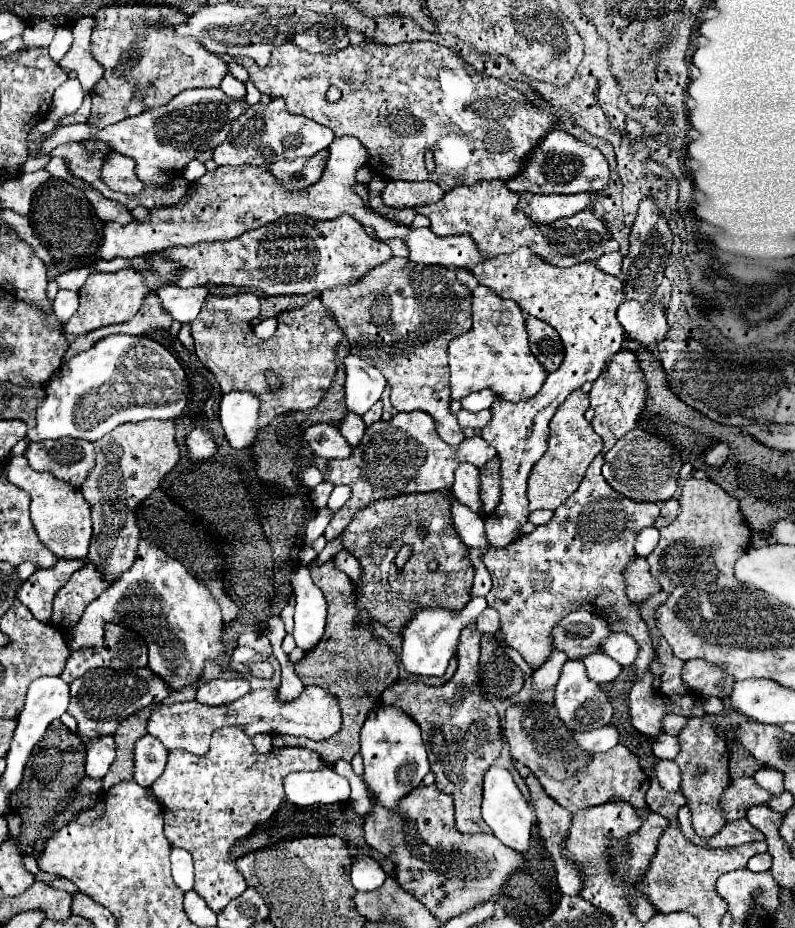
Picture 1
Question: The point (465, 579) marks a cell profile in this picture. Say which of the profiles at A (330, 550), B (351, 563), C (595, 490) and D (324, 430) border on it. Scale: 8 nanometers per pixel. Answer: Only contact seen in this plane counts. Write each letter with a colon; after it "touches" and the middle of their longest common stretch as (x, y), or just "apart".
A: touches (341, 542)
B: touches (359, 564)
C: touches (454, 525)
D: apart

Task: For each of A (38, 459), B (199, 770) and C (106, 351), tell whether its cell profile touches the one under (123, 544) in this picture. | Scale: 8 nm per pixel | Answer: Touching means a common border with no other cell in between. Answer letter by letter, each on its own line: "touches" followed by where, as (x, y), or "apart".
A: touches (93, 467)
B: apart
C: touches (134, 422)

